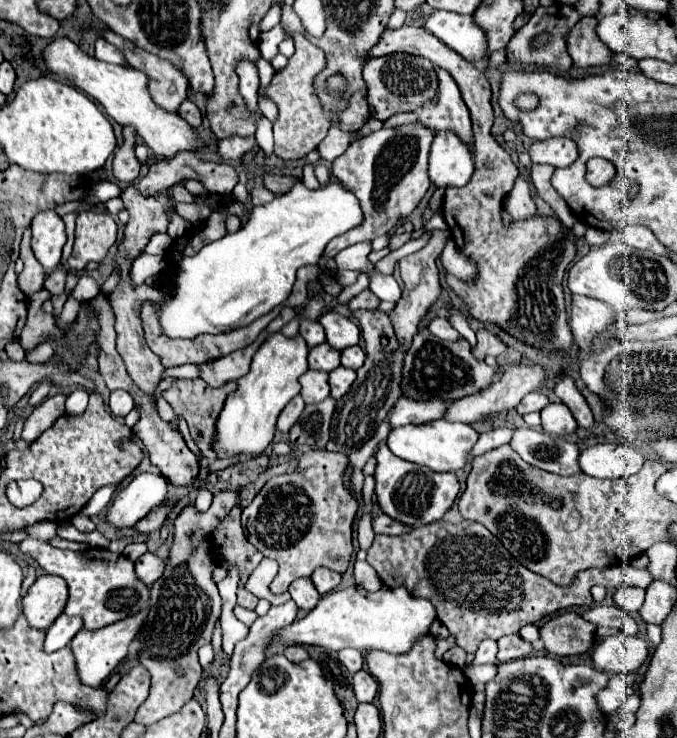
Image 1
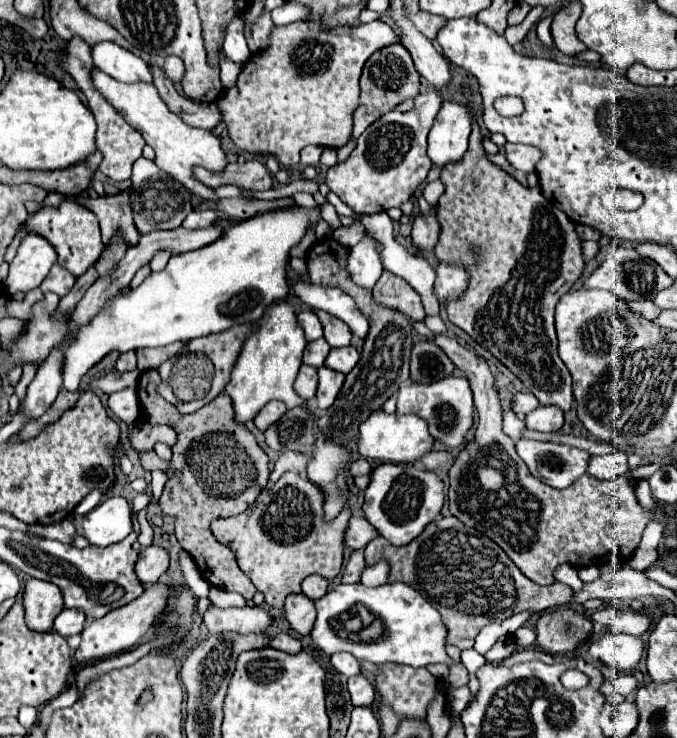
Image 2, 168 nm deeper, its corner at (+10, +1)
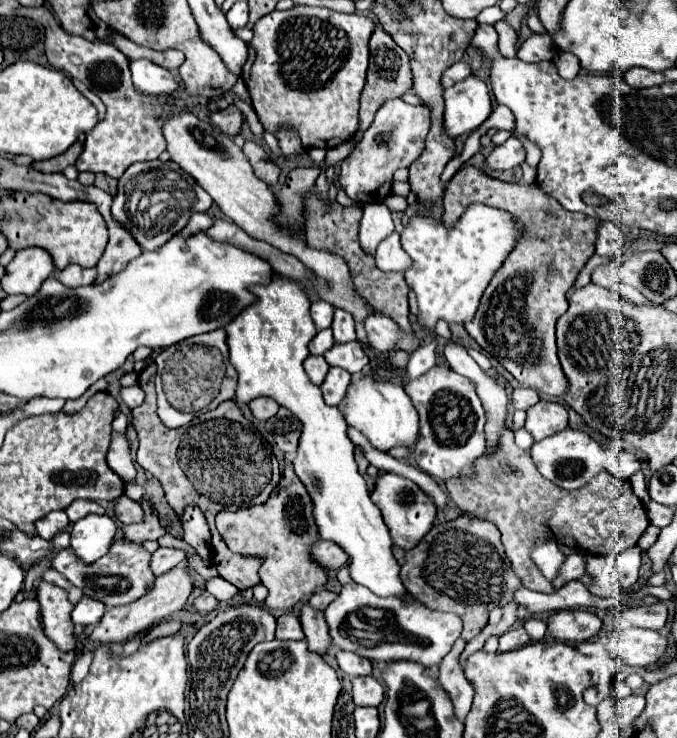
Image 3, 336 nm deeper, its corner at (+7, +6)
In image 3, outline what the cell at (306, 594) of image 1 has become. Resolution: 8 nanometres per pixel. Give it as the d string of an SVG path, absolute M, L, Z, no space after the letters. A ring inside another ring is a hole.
M304 603L302 611L300 611L300 623L302 623L304 635L306 635L308 647L312 651L324 655L326 649L330 647L330 641L328 641L328 625L324 621L322 611L316 611L308 603Z

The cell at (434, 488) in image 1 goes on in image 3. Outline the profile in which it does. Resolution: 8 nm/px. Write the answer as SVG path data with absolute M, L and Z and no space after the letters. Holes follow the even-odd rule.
M382 473L378 477L376 487L372 491L372 503L382 511L384 523L390 529L394 545L402 549L412 549L428 533L436 519L436 503L432 501L432 497L426 491L422 491L418 483L396 473Z

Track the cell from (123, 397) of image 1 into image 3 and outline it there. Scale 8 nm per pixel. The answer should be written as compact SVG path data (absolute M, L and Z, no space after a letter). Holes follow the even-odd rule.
M138 385L122 387L122 389L120 389L120 397L122 397L122 401L124 401L130 409L134 409L134 407L138 407L138 405L144 401L144 391L142 391Z

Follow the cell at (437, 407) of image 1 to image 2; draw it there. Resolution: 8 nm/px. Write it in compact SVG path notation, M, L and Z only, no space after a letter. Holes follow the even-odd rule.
M449 376L449 378L441 378L437 382L431 382L429 386L421 386L421 384L403 384L399 388L399 402L397 402L397 414L419 414L427 424L429 424L429 432L433 434L435 442L441 442L441 446L445 446L447 450L451 448L459 448L465 438L467 432L473 428L473 394L469 388L469 382L465 376Z

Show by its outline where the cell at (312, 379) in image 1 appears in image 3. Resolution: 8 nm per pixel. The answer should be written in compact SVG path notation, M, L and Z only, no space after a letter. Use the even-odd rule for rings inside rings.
M310 355L310 357L304 361L304 369L306 369L310 381L312 381L314 385L320 385L320 383L324 381L324 377L326 377L330 365L326 363L326 359L324 359L322 355L320 355L320 357Z

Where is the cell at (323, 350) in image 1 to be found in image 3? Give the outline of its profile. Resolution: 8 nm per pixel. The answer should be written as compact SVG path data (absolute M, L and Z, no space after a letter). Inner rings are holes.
M324 329L324 331L318 331L318 335L310 341L308 349L312 355L324 355L328 349L332 349L332 345L334 345L332 329Z

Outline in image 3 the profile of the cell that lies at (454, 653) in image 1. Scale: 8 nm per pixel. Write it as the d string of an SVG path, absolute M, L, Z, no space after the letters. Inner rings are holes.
M458 639L454 643L450 653L440 663L440 677L438 677L440 685L450 695L454 711L456 711L456 717L460 721L466 719L466 715L468 715L468 711L472 707L472 697L474 697L474 689L468 683L468 679L464 677L464 671L460 669L460 665L458 665L458 657L460 657L464 645L466 643L462 639Z

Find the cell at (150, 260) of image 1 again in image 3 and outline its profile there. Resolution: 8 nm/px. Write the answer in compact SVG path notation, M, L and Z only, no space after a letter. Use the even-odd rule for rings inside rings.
M192 213L192 217L188 219L188 225L186 225L186 233L188 235L194 235L198 231L204 231L208 229L208 225L212 225L212 217L208 213Z

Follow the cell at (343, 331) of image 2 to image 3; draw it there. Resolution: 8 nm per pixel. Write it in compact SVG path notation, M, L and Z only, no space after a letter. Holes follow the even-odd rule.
M344 309L334 311L332 331L334 331L334 341L336 343L348 343L348 341L356 339L356 329L354 329L352 315L348 311L344 311Z

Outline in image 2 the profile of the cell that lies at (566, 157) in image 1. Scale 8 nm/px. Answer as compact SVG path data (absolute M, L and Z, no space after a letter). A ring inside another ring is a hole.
M505 144L505 158L507 162L521 170L521 172L533 172L537 160L539 160L541 152L535 150L533 146L525 146L525 144Z

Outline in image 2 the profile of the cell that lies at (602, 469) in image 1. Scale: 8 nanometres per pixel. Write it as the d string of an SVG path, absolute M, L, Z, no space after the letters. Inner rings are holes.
M621 452L605 454L605 456L591 456L587 472L591 476L595 476L595 478L605 478L605 480L619 478L621 474L629 472L629 468L627 468L627 456L621 454Z

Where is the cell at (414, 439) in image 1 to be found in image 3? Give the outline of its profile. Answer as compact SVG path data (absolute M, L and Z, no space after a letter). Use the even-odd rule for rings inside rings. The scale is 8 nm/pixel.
M362 375L354 379L340 409L350 427L356 427L374 449L390 451L394 447L412 447L418 441L418 413L400 385L372 381L372 377Z

